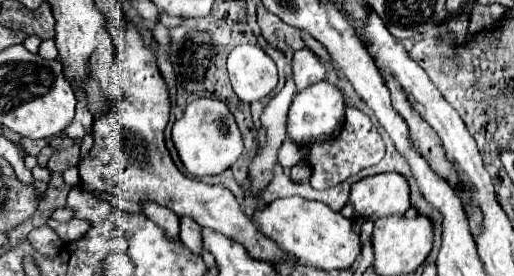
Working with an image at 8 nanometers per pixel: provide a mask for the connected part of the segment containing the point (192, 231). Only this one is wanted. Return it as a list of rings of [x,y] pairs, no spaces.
[[[183,215],[179,217],[179,237],[181,241],[185,241],[185,245],[193,251],[193,253],[201,253],[201,247],[203,247],[203,237],[201,237],[201,225],[189,217],[189,215]]]

